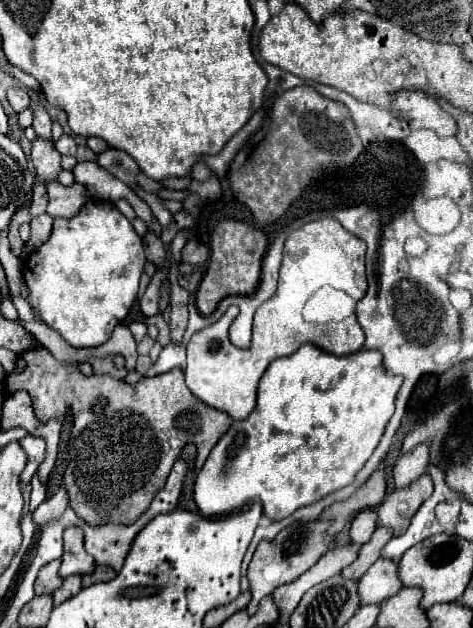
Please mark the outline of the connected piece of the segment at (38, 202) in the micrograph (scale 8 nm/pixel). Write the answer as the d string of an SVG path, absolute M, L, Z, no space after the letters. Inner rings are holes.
M37 182L33 186L33 198L29 204L29 212L31 216L39 216L45 212L45 208L47 208L47 188L43 182Z

